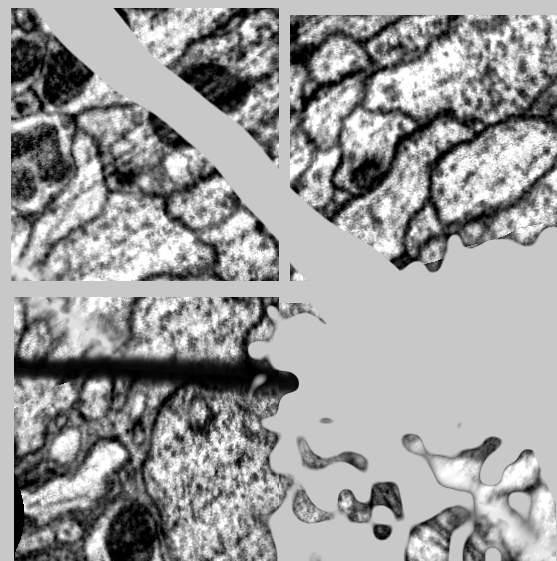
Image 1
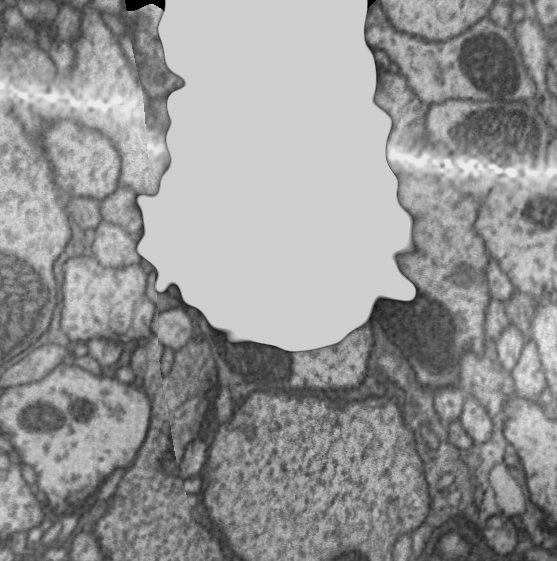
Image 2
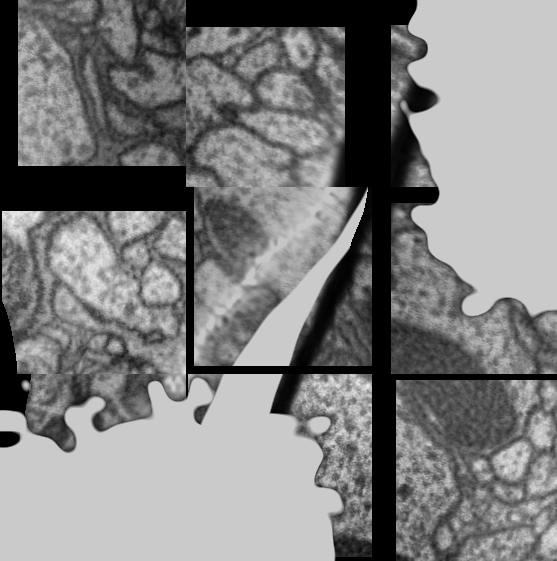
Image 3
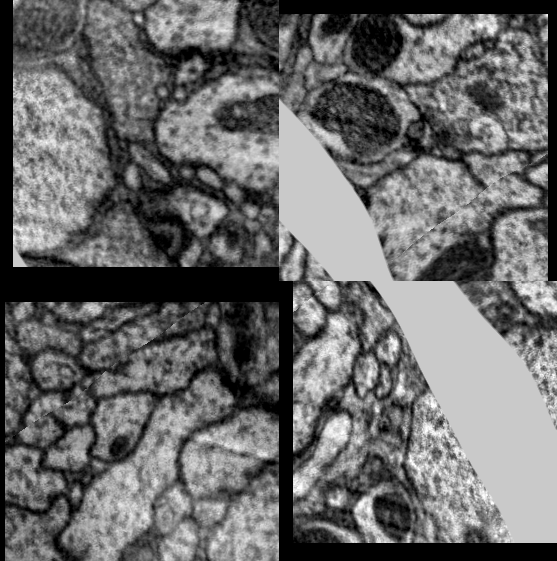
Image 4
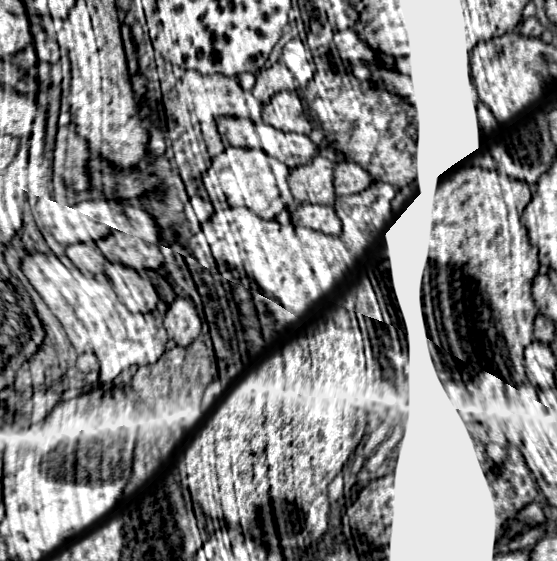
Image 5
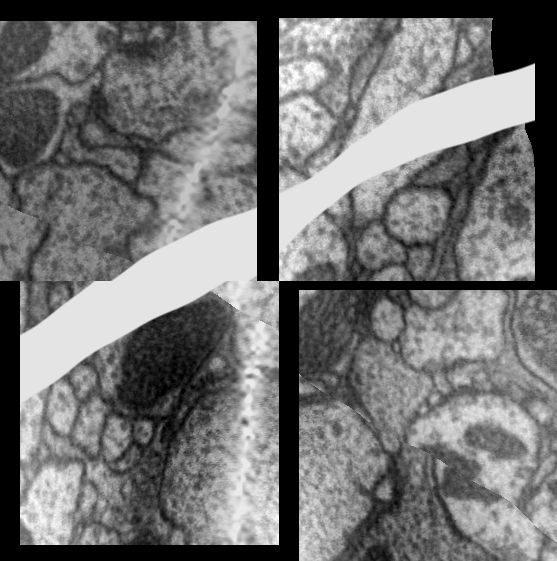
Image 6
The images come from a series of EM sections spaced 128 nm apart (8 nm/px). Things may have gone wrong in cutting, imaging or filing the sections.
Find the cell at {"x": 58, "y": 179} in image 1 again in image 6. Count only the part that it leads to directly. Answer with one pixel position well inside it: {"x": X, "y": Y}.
{"x": 23, "y": 124}

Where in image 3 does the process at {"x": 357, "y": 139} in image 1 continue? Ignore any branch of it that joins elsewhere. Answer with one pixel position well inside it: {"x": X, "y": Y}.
{"x": 247, "y": 165}

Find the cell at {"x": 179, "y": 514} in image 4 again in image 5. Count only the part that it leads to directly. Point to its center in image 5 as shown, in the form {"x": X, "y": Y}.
{"x": 133, "y": 249}

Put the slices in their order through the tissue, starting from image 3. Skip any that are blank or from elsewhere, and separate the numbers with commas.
3, 5, 6, 2, 4, 1

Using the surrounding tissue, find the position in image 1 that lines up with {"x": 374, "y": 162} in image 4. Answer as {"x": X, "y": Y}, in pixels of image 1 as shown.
{"x": 49, "y": 208}

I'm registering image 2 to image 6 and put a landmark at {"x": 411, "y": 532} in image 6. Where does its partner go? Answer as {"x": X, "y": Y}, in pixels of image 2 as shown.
{"x": 173, "y": 481}

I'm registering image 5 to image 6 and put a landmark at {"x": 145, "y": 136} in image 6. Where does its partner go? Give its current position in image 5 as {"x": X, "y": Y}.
{"x": 374, "y": 173}

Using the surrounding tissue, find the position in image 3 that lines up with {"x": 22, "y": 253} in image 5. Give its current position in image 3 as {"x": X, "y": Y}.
{"x": 74, "y": 244}

